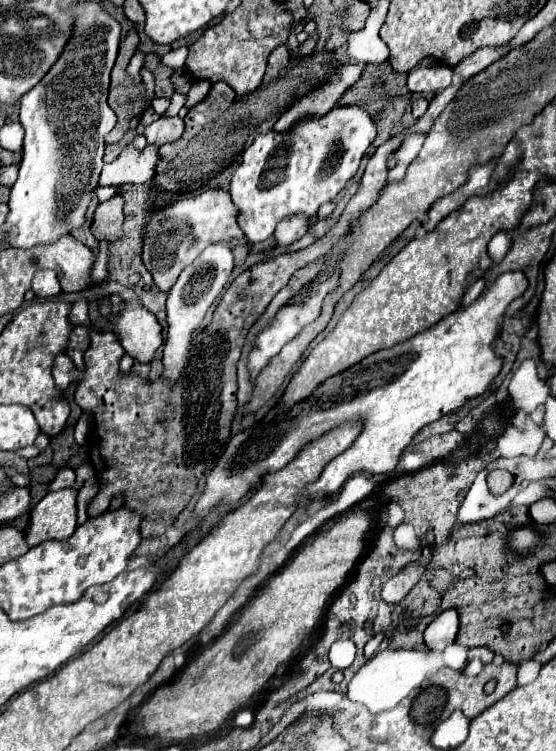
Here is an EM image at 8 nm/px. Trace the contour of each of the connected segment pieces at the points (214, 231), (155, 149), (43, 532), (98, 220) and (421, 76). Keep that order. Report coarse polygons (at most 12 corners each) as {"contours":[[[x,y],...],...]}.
{"contours":[[[213,188],[145,222],[141,258],[159,290],[215,242],[237,240],[239,210]],[[125,146],[103,166],[99,186],[143,184],[153,178],[159,146]],[[49,492],[31,510],[27,544],[69,538],[77,492]],[[115,194],[95,210],[91,232],[97,240],[121,238],[123,196]],[[451,66],[413,68],[409,90],[439,92],[451,84]]]}

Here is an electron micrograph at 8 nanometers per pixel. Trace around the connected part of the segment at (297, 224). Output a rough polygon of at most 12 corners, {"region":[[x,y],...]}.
{"region":[[287,216],[277,224],[275,240],[293,244],[309,230],[309,216]]}

